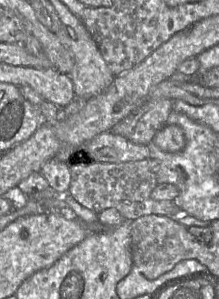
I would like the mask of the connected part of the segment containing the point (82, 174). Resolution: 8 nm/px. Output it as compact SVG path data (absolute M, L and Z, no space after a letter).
M149 159L124 162L124 163L85 163L71 165L70 167L71 183L68 194L74 198L83 207L99 214L106 209L116 209L124 218L134 221L146 215L163 215L172 217L178 221L179 218L188 215L182 211L173 200L156 201L152 199L151 193L158 185L156 174L150 170Z

